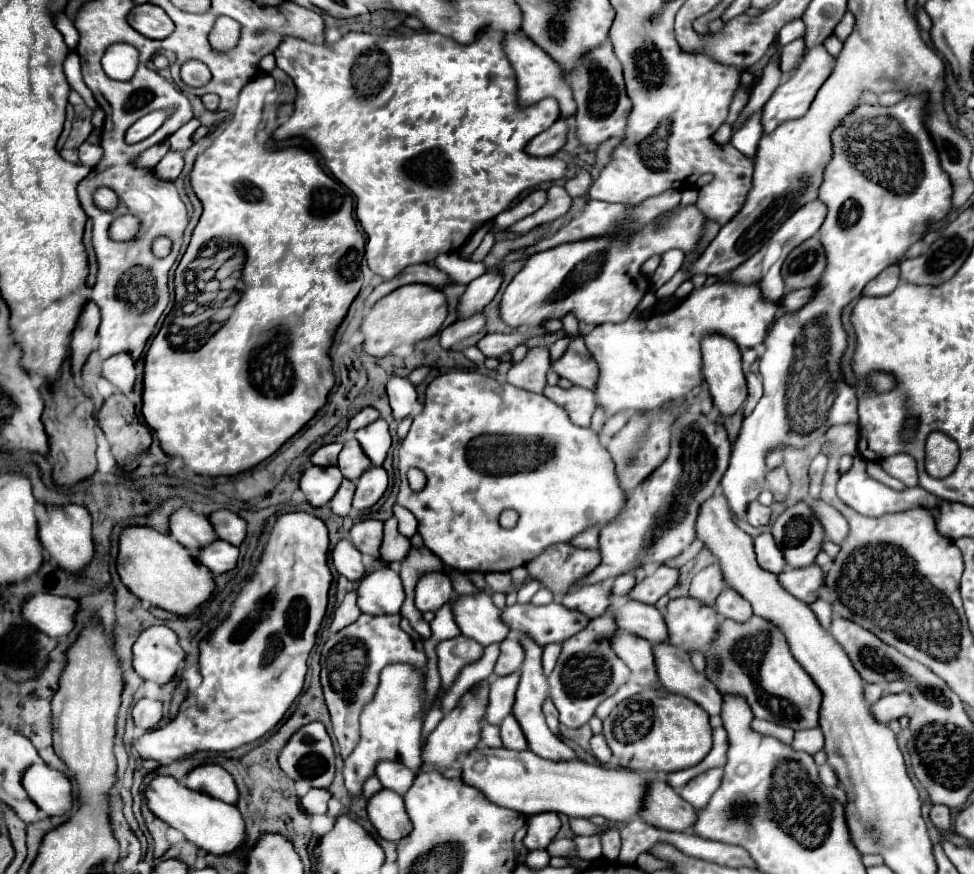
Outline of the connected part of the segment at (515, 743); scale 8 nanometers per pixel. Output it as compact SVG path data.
M509 714L503 724L501 724L501 738L503 738L503 744L505 748L509 750L525 750L527 748L527 740L525 740L525 734L517 722L517 718L513 714Z

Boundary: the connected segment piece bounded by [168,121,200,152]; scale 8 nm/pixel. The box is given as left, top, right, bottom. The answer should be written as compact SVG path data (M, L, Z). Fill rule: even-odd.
M189 121L182 126L177 132L172 134L168 140L171 144L171 149L174 151L186 151L190 148L194 142L191 139L192 134L199 128L200 125L196 125L196 121Z

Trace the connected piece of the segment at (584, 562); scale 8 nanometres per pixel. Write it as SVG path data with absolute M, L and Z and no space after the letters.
M557 544L549 546L549 550L539 554L525 568L529 576L551 590L555 598L563 598L599 564L601 554L597 550L579 550L571 544Z

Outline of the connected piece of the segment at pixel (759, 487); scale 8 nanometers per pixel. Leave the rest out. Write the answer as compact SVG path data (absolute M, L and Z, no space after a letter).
M909 94L905 96L901 102L897 102L895 106L871 106L871 104L857 104L855 110L851 110L851 114L847 114L847 118L837 124L831 132L831 142L833 142L833 158L831 162L827 164L825 172L823 172L823 182L821 182L821 188L819 188L819 200L827 206L827 218L825 222L821 224L819 228L819 240L825 248L825 256L827 256L827 268L825 272L821 274L819 282L817 282L817 292L815 292L815 298L805 304L801 310L797 312L789 312L789 314L783 314L773 326L771 330L767 332L767 338L765 338L765 352L759 356L759 372L761 372L761 378L763 378L763 396L757 404L757 408L753 410L751 416L745 418L743 426L741 426L741 432L733 444L733 454L731 454L731 464L721 480L721 486L723 486L723 494L727 496L729 500L729 508L731 512L739 518L739 520L745 520L747 516L747 508L751 502L755 502L759 498L759 494L765 490L765 474L767 474L767 466L765 466L765 458L767 458L767 452L777 448L777 446L807 446L819 438L825 436L825 432L835 426L835 424L855 424L857 422L857 394L855 394L855 386L843 382L845 376L841 372L841 358L847 350L847 332L843 328L843 322L841 322L841 314L843 314L843 308L861 296L861 290L865 288L867 282L871 282L881 270L885 270L887 266L893 266L893 264L899 264L905 250L915 244L917 240L923 238L925 230L927 230L927 224L929 222L937 222L941 220L949 210L951 210L951 182L949 182L949 176L941 170L941 164L939 164L939 154L937 154L937 148L931 140L931 136L927 134L929 130L925 128L925 104L929 100L929 94Z

